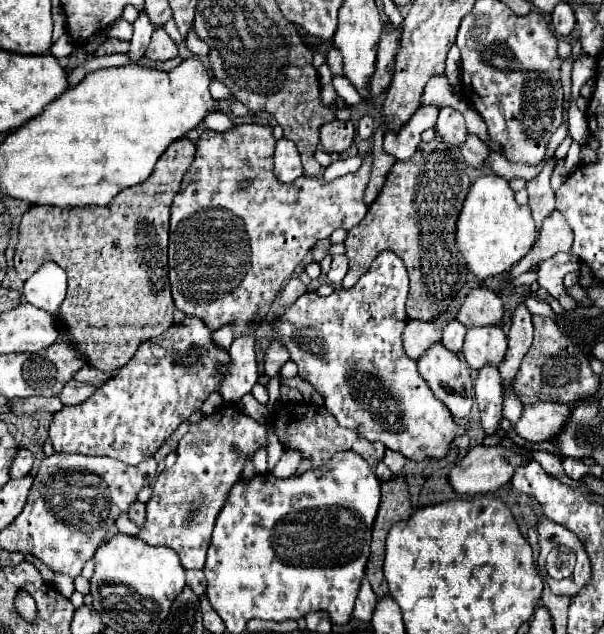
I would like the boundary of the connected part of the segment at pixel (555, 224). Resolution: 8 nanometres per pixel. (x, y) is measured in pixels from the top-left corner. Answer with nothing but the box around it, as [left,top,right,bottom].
[507,211,573,279]

